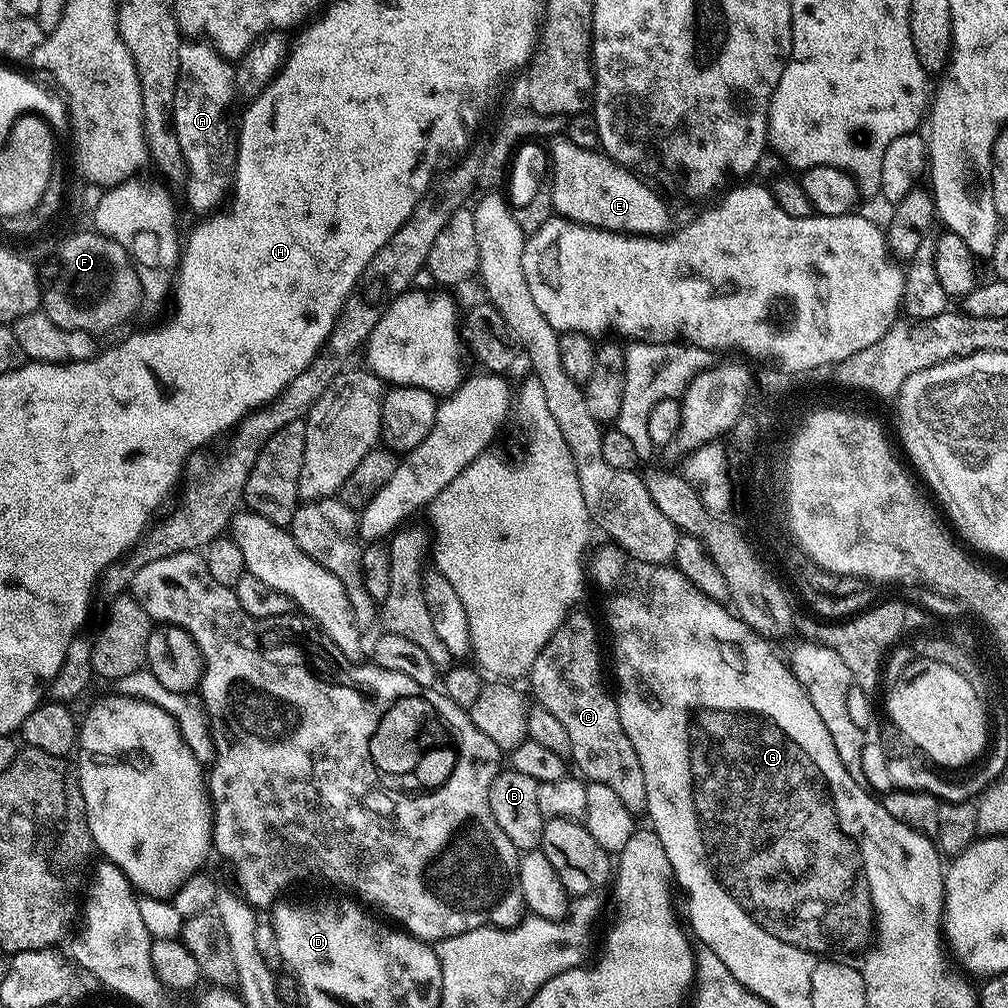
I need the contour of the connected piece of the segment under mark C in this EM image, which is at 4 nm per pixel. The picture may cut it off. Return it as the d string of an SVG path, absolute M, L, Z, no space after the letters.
M579 610L569 612L567 618L558 626L558 630L554 630L550 642L542 646L534 662L530 673L532 692L536 695L535 703L550 710L550 714L554 714L554 718L558 718L558 722L562 722L562 727L566 729L572 751L570 760L574 768L576 763L575 771L585 781L610 786L632 813L640 814L648 806L646 778L642 778L642 762L638 762L638 754L634 754L634 746L630 746L630 738L626 738L626 730L622 730L622 718L618 714L613 689L608 689L608 684L604 681L604 660L600 657L599 640L596 624L586 613Z

